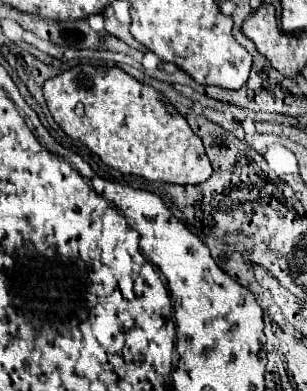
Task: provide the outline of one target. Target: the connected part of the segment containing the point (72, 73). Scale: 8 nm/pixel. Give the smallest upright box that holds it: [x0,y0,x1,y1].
[43,64,211,184]

